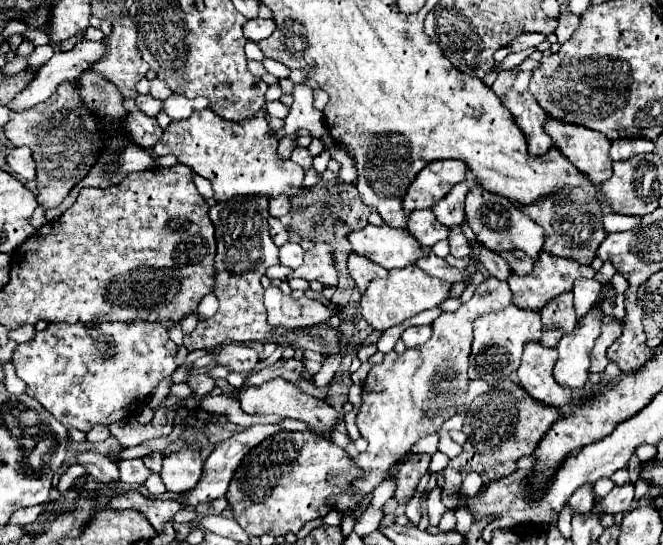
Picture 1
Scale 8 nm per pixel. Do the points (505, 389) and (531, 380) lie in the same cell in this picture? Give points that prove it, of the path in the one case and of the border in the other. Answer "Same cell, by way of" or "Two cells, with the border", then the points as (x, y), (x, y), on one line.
Two cells, with the border (520, 383), (520, 386), (523, 386), (534, 400), (541, 402), (543, 405), (557, 406), (557, 409), (560, 409)

